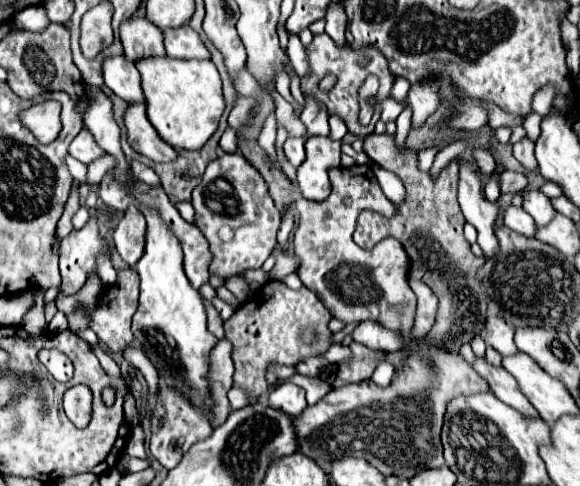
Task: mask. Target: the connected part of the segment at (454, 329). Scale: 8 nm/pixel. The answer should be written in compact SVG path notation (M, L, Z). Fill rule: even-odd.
M386 133L368 135L364 139L364 153L376 165L396 173L402 179L406 199L396 205L394 217L382 219L376 212L362 211L354 231L354 241L364 249L372 249L380 239L390 235L404 245L410 257L410 277L424 281L440 299L438 319L428 335L442 347L458 351L462 343L470 343L470 339L482 331L486 321L486 305L490 299L476 281L476 271L482 267L484 259L478 259L470 251L470 243L462 231L466 219L456 199L456 161L450 161L440 175L432 179L430 171L422 171L418 167L418 153L408 147L400 149L394 136Z

